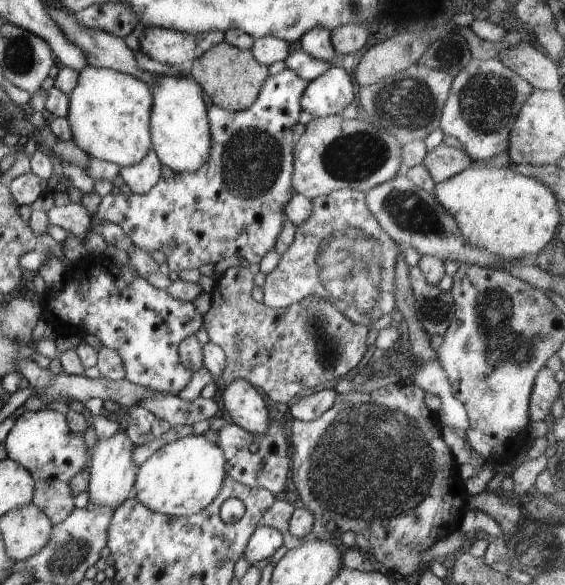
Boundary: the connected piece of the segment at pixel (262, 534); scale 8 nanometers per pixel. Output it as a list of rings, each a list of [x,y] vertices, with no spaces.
[[[269,526],[258,527],[247,541],[244,557],[251,566],[255,566],[259,561],[271,558],[283,546],[283,541],[285,535],[277,529]]]

